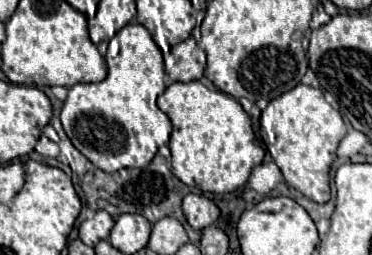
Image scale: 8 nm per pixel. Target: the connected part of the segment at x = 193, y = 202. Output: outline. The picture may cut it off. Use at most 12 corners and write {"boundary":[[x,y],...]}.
{"boundary":[[189,193],[181,205],[197,231],[213,225],[217,205],[205,195]]}

